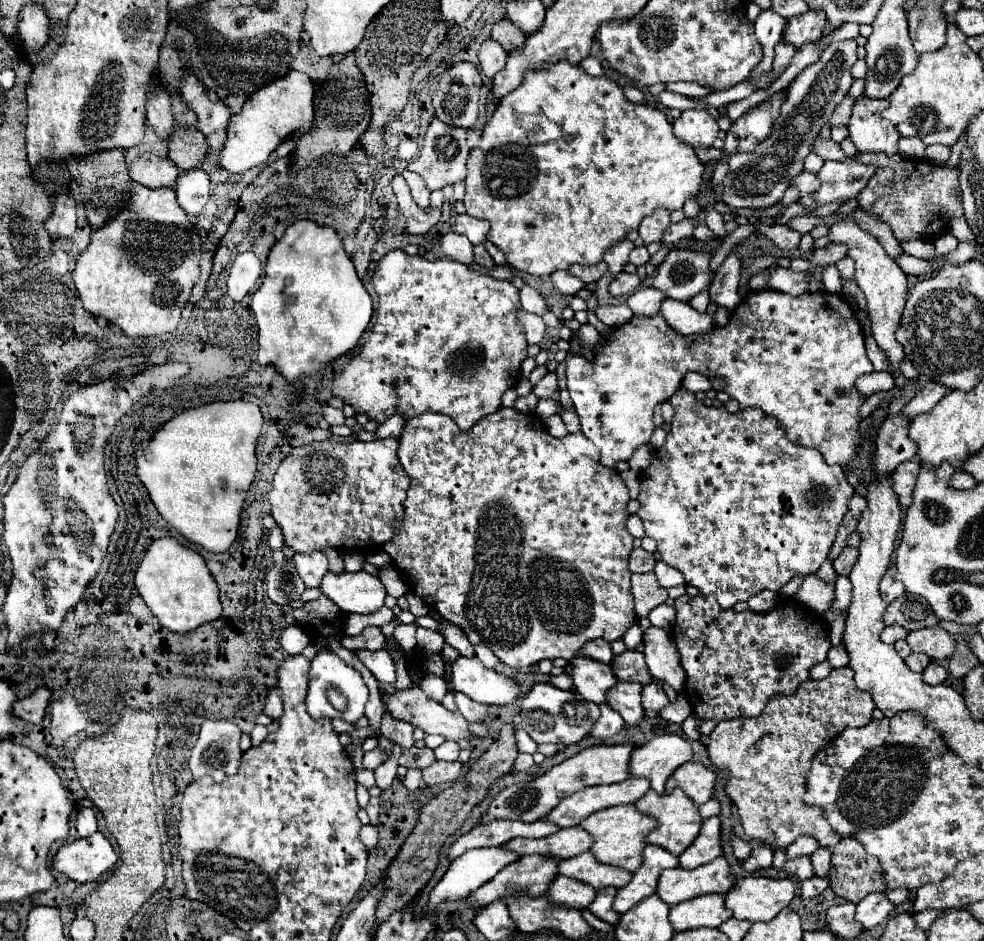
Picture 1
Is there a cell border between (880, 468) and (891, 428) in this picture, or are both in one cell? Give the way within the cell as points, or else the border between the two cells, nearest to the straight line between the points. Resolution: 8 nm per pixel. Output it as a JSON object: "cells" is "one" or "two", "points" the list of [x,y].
{"cells":"one","points":[[882,450]]}

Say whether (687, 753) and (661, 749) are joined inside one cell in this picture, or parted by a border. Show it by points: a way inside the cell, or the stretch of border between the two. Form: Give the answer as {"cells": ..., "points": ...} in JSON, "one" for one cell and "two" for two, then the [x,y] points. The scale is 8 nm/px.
{"cells":"one","points":[[674,746]]}

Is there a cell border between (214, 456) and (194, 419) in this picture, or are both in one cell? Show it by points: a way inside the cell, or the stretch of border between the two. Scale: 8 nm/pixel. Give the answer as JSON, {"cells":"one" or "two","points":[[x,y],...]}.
{"cells":"one","points":[[211,438]]}

